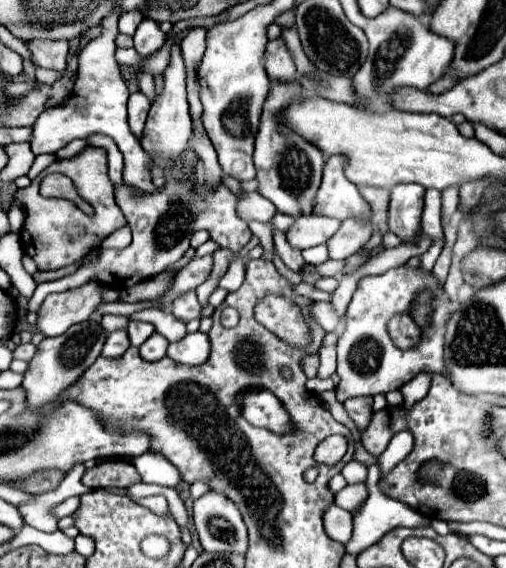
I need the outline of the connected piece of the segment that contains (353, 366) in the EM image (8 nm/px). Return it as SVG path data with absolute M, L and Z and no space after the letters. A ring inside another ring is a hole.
M408 265L390 269L382 275L362 277L354 291L354 297L348 305L346 313L346 329L338 339L338 375L340 385L336 389L336 399L344 403L350 397L358 395L378 395L400 389L410 379L414 379L420 371L442 373L448 375L446 363L442 359L442 345L444 345L444 325L448 321L448 299L444 291L436 287L436 279L432 273L424 273L422 269L412 269ZM422 289L434 291L434 313L432 323L428 329L422 331L422 341L408 351L394 347L386 323L396 313L406 313L408 305L412 303L414 295Z

